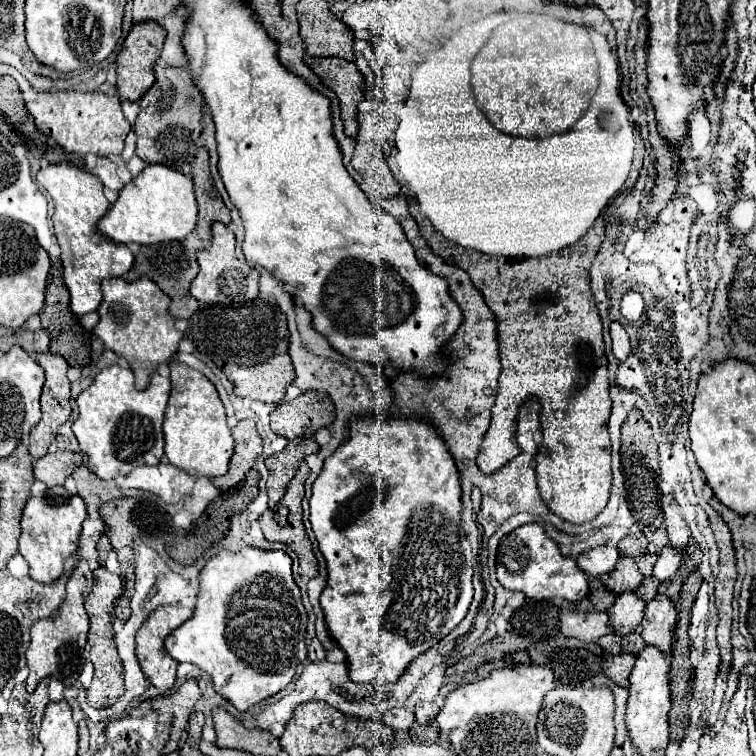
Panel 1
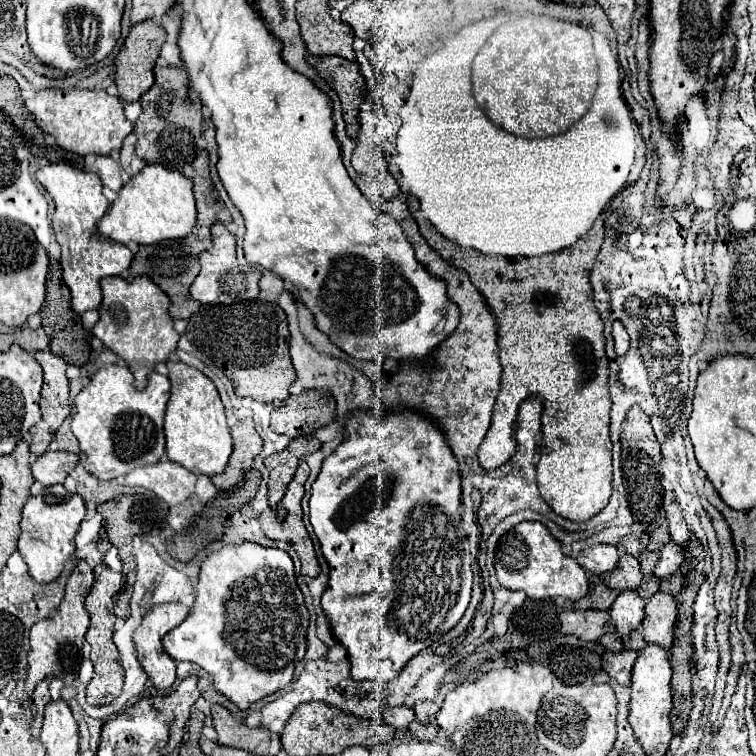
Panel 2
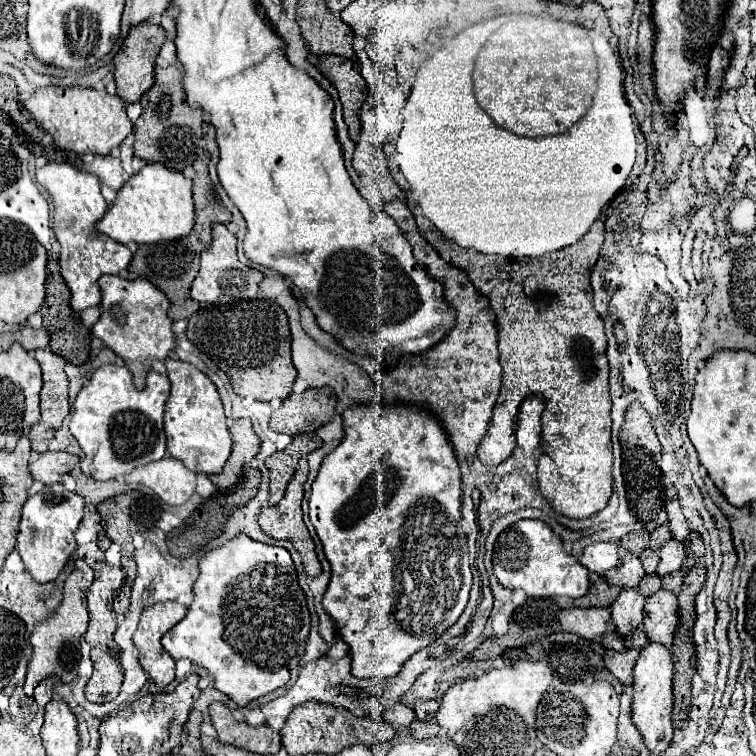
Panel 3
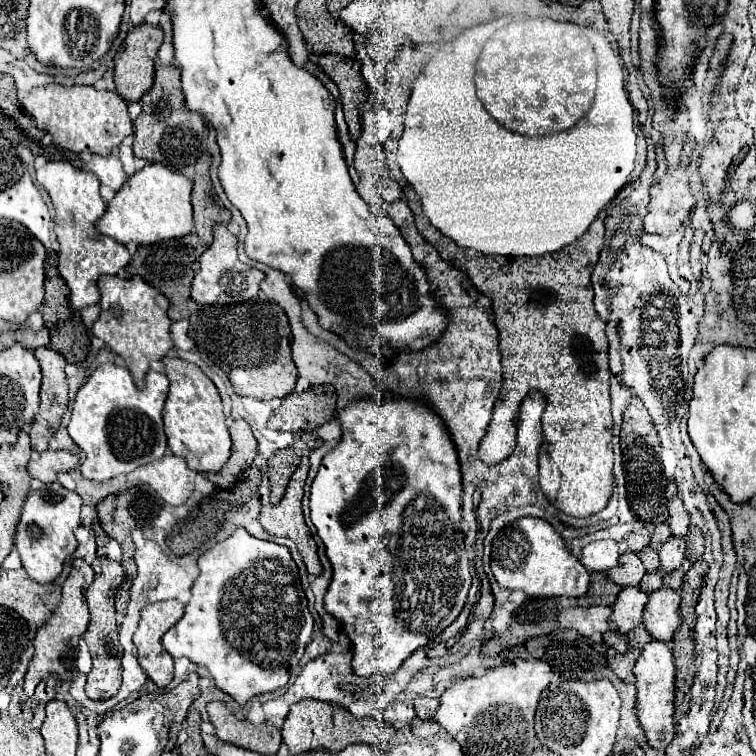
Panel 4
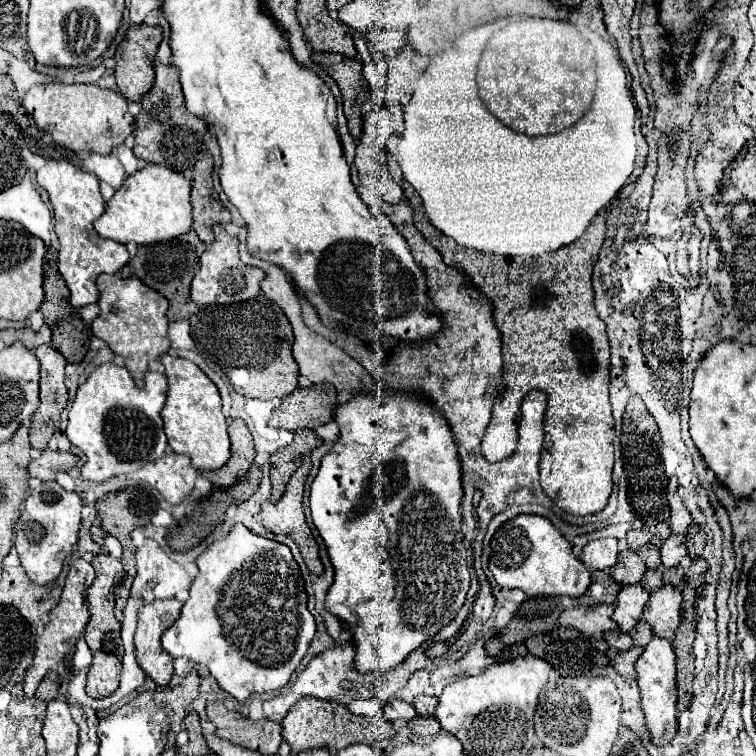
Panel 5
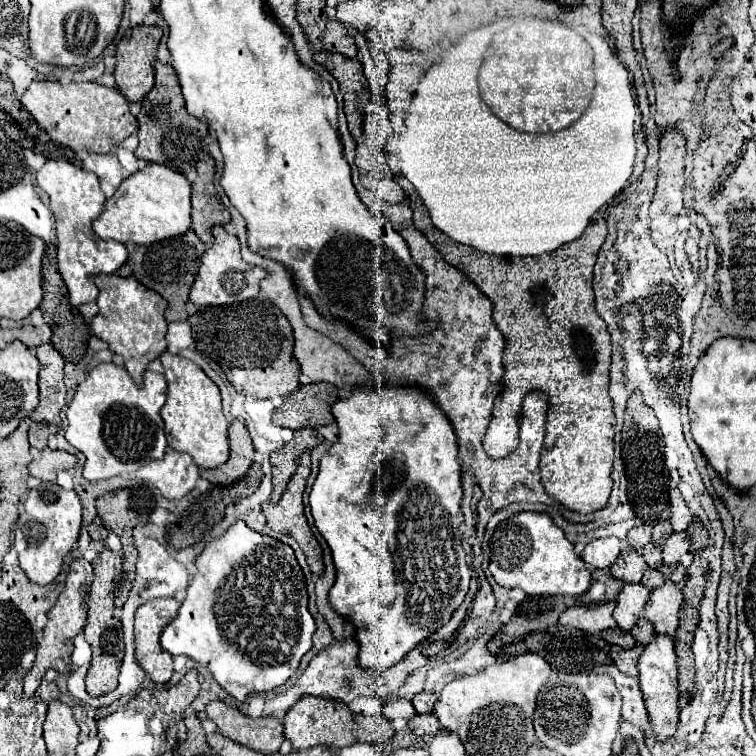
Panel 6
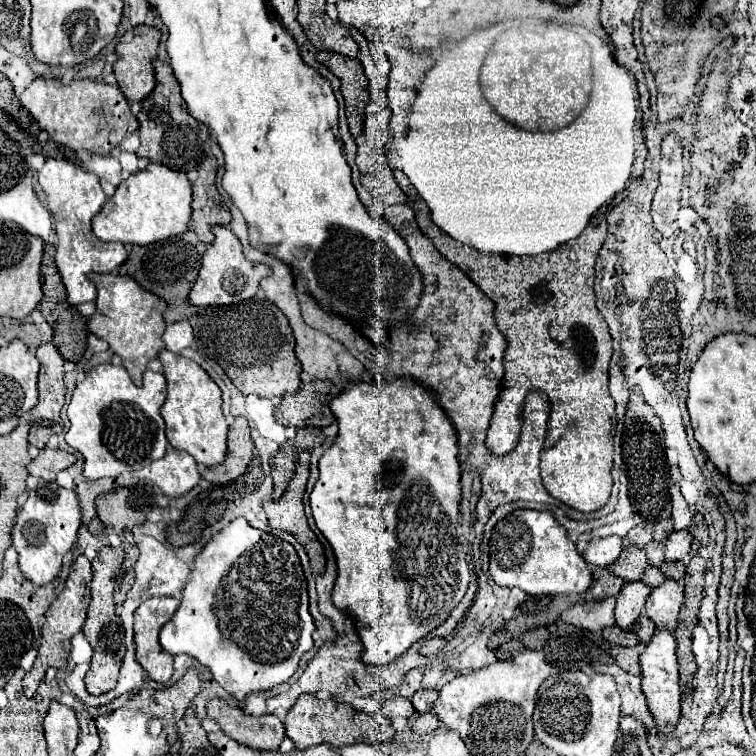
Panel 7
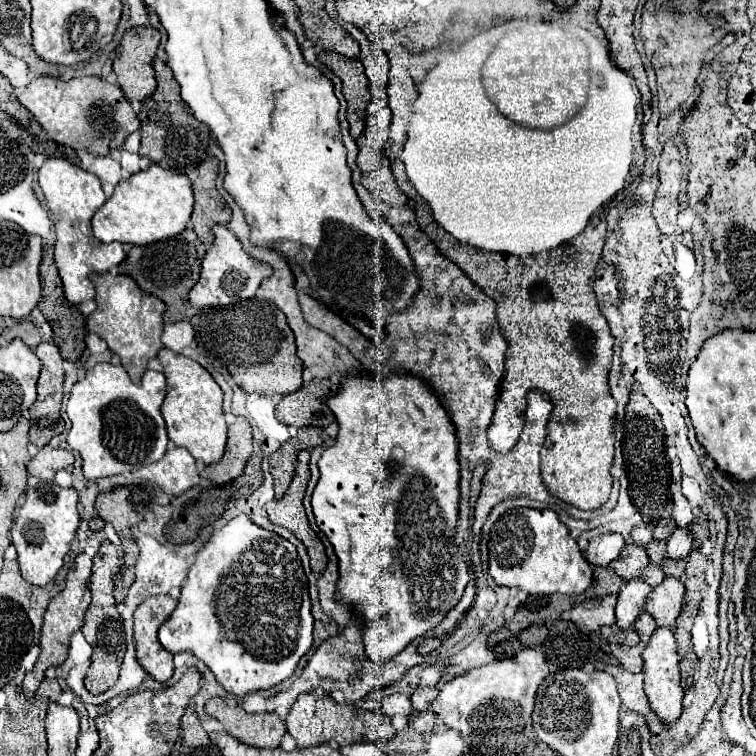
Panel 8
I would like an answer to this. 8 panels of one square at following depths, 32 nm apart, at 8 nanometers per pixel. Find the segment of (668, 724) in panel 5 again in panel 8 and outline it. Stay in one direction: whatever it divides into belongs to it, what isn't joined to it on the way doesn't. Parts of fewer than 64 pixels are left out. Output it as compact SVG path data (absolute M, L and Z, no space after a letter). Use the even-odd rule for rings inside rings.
M656 628L648 646L642 652L642 670L644 670L644 692L648 696L652 712L660 718L662 724L674 724L682 712L682 686L680 686L680 670L678 670L678 654L676 654L676 638L668 628Z

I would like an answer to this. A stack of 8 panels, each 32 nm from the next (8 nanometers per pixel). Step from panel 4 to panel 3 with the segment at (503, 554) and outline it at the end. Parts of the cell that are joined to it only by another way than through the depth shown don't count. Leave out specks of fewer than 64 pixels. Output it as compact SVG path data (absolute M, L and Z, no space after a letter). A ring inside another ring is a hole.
M520 520L502 532L494 546L494 574L504 588L522 588L532 598L582 598L588 592L588 570L562 550L562 540L540 520Z

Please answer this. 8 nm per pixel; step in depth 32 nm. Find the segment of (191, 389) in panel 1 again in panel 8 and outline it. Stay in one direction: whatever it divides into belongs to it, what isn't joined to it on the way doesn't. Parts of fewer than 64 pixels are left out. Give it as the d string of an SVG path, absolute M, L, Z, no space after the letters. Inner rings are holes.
M162 348L158 360L164 366L164 376L168 382L168 394L162 404L162 418L166 420L168 438L172 444L186 448L198 462L216 464L222 460L226 450L226 430L228 424L222 414L222 390L214 378L194 360Z

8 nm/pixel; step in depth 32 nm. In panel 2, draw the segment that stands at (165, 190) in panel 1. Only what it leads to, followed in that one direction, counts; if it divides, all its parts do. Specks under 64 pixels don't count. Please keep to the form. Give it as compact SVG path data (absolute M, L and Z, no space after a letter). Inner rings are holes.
M148 164L118 192L118 200L98 222L98 230L120 242L158 244L162 240L186 238L196 224L196 206L192 194L192 180L182 172L164 168L160 164Z

